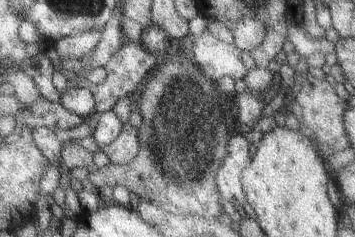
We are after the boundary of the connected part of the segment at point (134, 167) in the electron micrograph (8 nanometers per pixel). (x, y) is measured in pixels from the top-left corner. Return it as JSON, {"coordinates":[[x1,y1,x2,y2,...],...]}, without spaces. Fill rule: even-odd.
{"coordinates":[[170,50,158,56,158,62,162,62,156,71,148,73,147,77,138,87,140,99,138,99,138,111,140,111,140,125,137,129,138,153,136,157,125,164,113,164,108,162,96,171,89,173,85,184,92,190,99,186,123,185,139,199,158,204,168,213,182,215,196,215,204,218,220,215,221,206,219,193,217,192,214,175,222,157,224,157,224,145,231,131,224,124,221,105,222,95,215,83,211,82,205,74,194,65,188,52,178,54]]}

